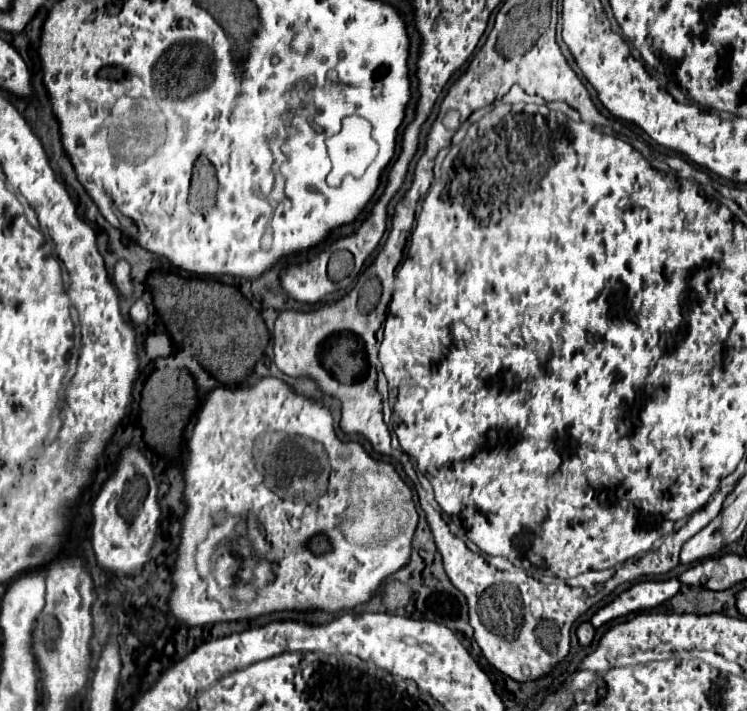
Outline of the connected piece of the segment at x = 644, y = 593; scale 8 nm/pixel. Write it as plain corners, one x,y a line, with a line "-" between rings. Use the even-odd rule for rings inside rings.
677,579
635,583
631,589
623,591
619,597
615,597
609,605
601,607
593,615
591,625
595,629
599,629
601,625
605,625
617,617
625,617
629,613
637,613
637,611
645,611
645,609
655,609
661,603
675,597
679,587
681,587
681,583

